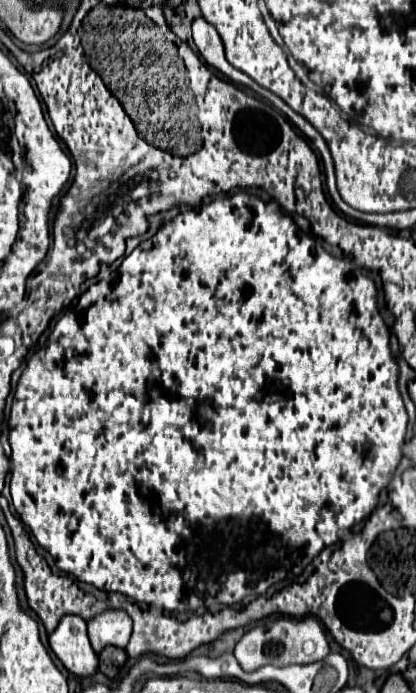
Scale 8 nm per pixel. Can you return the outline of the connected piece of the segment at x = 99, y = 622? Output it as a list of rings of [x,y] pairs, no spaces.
[[[107,609],[93,619],[87,621],[89,629],[89,641],[99,653],[105,645],[115,645],[115,647],[127,647],[129,635],[131,635],[131,619],[123,609]]]

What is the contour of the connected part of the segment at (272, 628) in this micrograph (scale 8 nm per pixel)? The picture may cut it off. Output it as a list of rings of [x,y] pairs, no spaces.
[[[315,617],[303,619],[273,619],[263,621],[245,631],[245,635],[235,645],[235,657],[245,671],[255,671],[261,665],[291,665],[291,663],[315,663],[329,653],[329,641]]]

